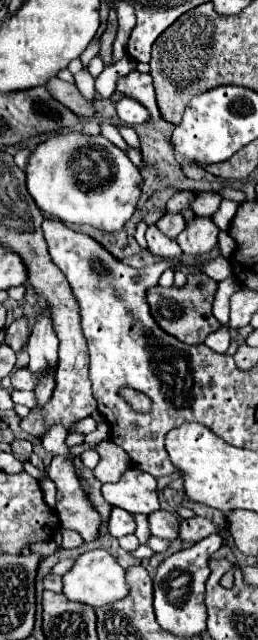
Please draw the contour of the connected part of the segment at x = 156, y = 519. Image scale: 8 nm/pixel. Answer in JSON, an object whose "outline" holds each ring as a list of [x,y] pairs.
{"outline":[[[168,510],[154,512],[152,516],[148,516],[148,522],[150,522],[150,532],[154,536],[168,538],[168,540],[178,538],[178,520],[172,512],[168,512]]]}

